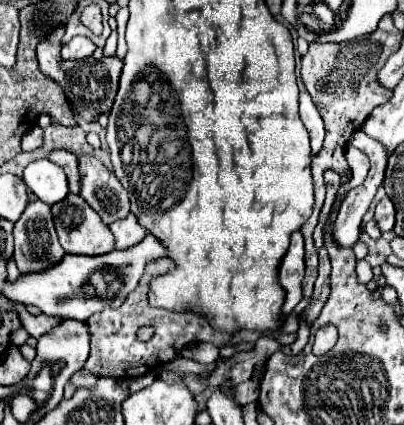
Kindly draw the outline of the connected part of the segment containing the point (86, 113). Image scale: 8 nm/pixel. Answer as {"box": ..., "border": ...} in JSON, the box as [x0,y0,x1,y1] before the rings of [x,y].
{"box":[37,25,123,121],"border":[[[61,25],[51,35],[47,35],[47,39],[43,39],[39,43],[39,47],[37,47],[39,67],[41,67],[41,71],[47,77],[51,77],[53,81],[57,81],[63,87],[63,91],[65,91],[71,107],[83,119],[93,121],[103,111],[111,109],[113,99],[115,99],[115,93],[117,93],[117,85],[119,85],[119,75],[121,75],[123,63],[117,57],[103,57],[99,61],[93,59],[93,57],[89,57],[89,59],[83,59],[81,63],[75,63],[75,61],[61,61],[59,63],[59,59],[61,59],[59,53],[61,53],[61,37],[63,37],[63,33],[65,33],[65,27]]]}

